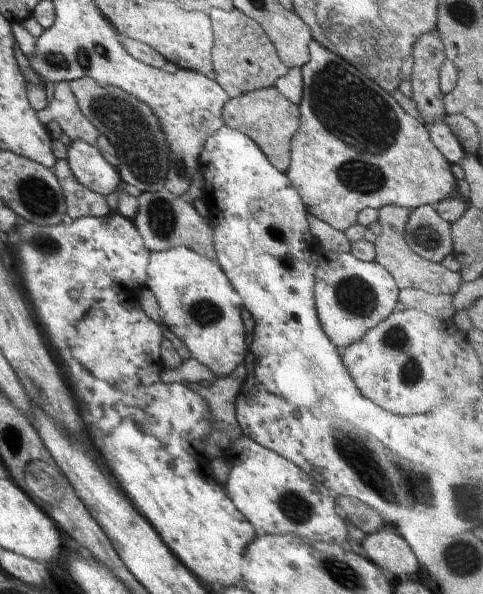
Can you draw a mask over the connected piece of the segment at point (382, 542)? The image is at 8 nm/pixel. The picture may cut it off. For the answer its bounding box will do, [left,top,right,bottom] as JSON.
[361,528,419,576]

